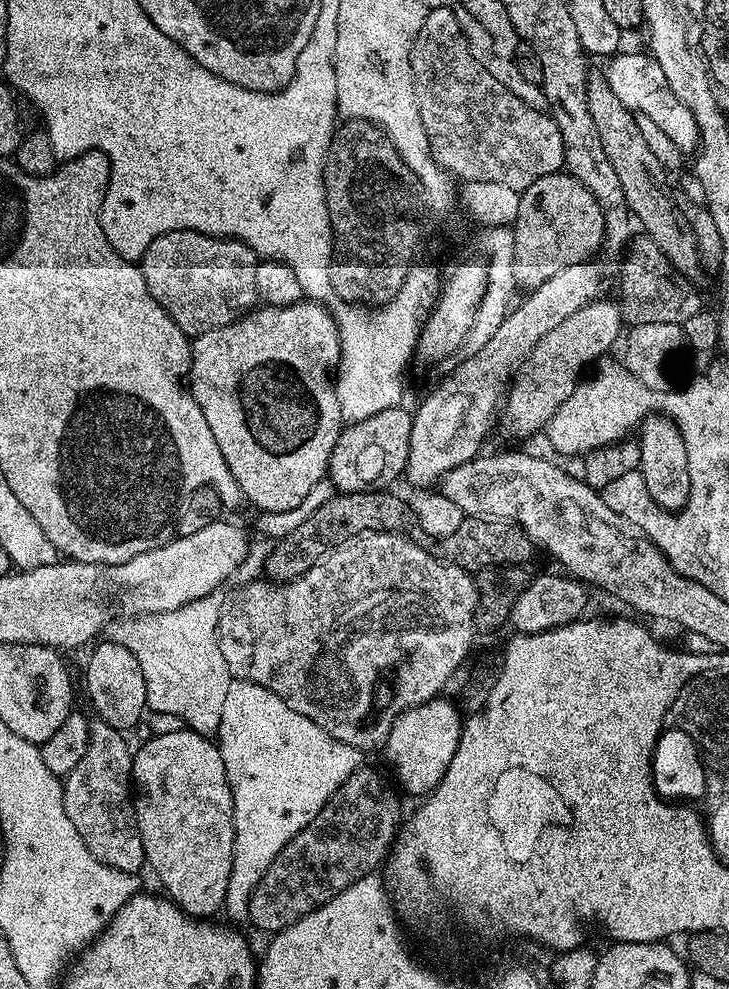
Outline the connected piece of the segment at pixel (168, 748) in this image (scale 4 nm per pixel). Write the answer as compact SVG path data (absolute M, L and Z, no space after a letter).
M179 730L180 732L164 732L153 740L148 740L139 749L135 749L132 758L132 783L134 785L134 803L136 806L136 821L138 830L142 834L142 850L147 867L152 867L154 875L160 879L163 891L169 900L180 906L183 911L192 918L212 918L216 911L224 908L226 890L230 882L230 870L232 869L232 847L236 837L234 826L234 798L230 790L230 782L226 778L226 766L222 762L222 754L219 747L209 737L191 730Z

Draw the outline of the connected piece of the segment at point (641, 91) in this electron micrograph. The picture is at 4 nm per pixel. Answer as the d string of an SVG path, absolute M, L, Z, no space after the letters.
M621 51L607 61L606 75L610 90L618 94L618 102L633 114L650 118L662 131L678 146L678 150L685 154L695 153L700 142L700 131L694 122L694 114L674 98L670 90L670 82L666 82L666 74L662 74L662 66L654 62L654 58L647 51L627 52Z

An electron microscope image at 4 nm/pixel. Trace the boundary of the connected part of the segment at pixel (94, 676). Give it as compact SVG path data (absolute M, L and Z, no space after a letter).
M105 639L103 643L97 643L97 648L88 656L88 665L84 668L84 686L98 719L127 733L128 728L134 727L143 718L148 708L146 678L142 674L142 666L138 666L138 658L134 658L126 646L118 646L110 639Z

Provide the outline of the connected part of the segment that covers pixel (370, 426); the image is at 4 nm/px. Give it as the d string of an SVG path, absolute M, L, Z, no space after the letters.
M406 408L382 410L343 429L330 454L326 475L337 493L383 492L391 489L392 483L404 476L410 454L413 417L413 413L407 412Z

